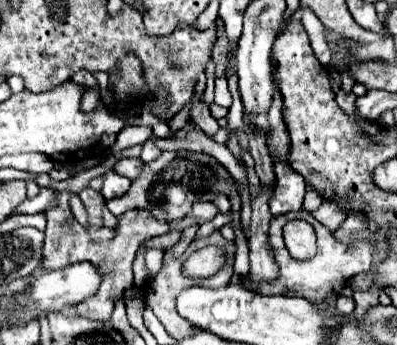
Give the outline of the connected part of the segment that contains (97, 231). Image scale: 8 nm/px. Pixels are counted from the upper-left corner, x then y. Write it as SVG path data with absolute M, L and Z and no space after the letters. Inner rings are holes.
M67 191L57 195L57 205L47 209L45 215L47 215L45 245L43 245L43 257L45 257L43 267L45 269L61 269L71 263L91 261L91 263L99 265L101 271L105 273L99 293L85 299L83 303L79 303L75 307L77 315L87 317L87 319L99 319L99 321L107 321L111 317L115 303L119 299L125 299L125 289L131 287L133 293L143 293L141 287L133 287L133 283L135 283L133 281L133 261L135 261L139 247L143 247L143 243L151 237L165 235L173 229L183 231L187 225L191 225L191 213L187 219L181 219L177 223L165 223L165 221L151 217L151 213L147 213L147 209L131 209L119 217L119 223L115 227L83 227L76 219L73 219L71 209L69 209L69 193Z

